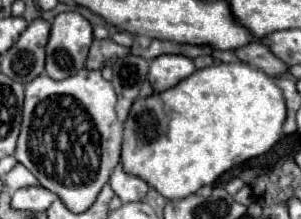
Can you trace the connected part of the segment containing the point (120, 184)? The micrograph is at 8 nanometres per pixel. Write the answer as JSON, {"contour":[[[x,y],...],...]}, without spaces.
{"contour":[[[119,164],[115,168],[115,172],[111,174],[111,180],[109,180],[113,192],[123,200],[123,202],[137,202],[137,200],[143,200],[147,190],[149,190],[149,184],[145,180],[141,180],[139,176],[133,176],[133,174],[127,174],[123,170],[123,166]]]}

